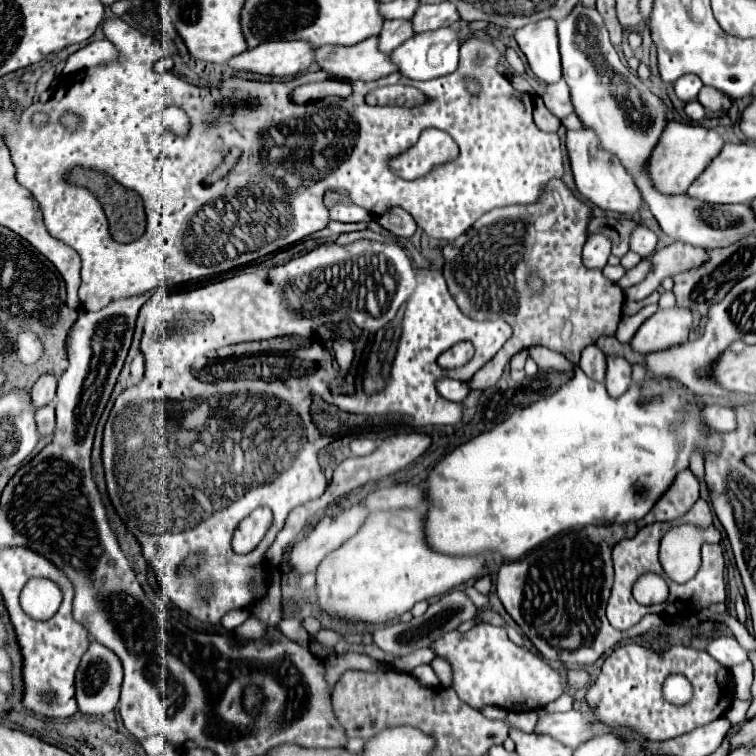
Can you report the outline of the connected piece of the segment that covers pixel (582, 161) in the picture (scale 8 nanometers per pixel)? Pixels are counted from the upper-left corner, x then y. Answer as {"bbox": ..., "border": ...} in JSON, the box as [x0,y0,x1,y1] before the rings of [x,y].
{"bbox":[566,128,642,214],"border":[[[582,128],[578,132],[568,132],[566,148],[568,148],[570,162],[572,162],[576,188],[584,198],[588,198],[592,204],[600,206],[602,210],[612,210],[618,214],[634,214],[642,208],[640,190],[636,188],[632,176],[628,176],[628,172],[624,170],[624,166],[618,160],[614,160],[610,154],[598,150],[598,140],[592,130]]]}

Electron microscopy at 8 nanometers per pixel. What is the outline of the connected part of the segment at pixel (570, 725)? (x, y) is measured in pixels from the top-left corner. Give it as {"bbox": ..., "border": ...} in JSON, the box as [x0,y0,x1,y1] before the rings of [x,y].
{"bbox":[534,710,596,748],"border":[[[578,710],[544,716],[538,720],[538,726],[534,732],[550,734],[570,748],[576,748],[596,736],[594,724]]]}

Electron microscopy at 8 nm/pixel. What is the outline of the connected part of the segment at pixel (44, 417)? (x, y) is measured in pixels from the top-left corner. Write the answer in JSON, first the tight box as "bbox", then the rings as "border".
{"bbox":[36,406,54,436],"border":[[[44,406],[36,412],[36,424],[38,424],[38,434],[46,436],[54,430],[54,406]]]}

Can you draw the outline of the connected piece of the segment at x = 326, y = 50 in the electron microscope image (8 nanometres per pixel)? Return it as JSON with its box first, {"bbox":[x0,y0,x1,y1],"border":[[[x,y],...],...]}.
{"bbox":[316,36,396,80],"border":[[[372,36],[354,46],[320,46],[316,50],[316,62],[322,70],[330,72],[338,80],[378,80],[396,72],[390,54],[380,52],[378,36]]]}

